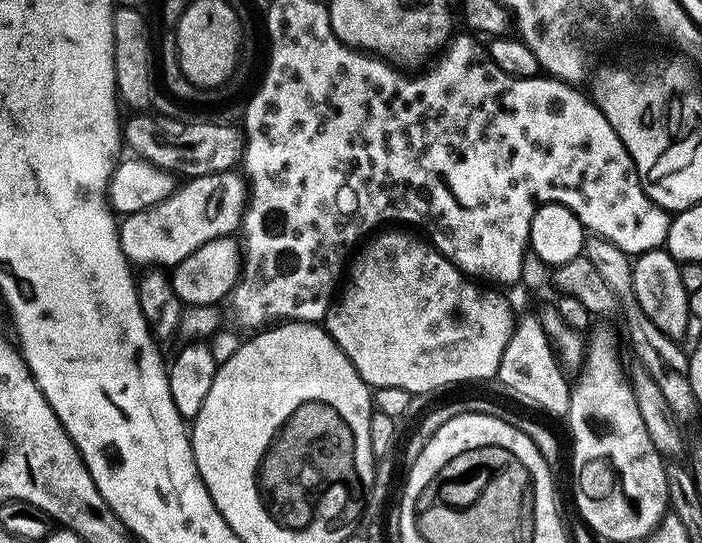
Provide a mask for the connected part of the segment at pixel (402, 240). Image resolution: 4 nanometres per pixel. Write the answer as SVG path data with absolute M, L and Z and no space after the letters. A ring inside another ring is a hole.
M381 231L376 234L381 236L373 235L351 257L346 279L323 318L323 327L332 335L346 358L350 358L354 370L358 370L360 377L376 390L401 387L419 394L444 388L447 384L488 380L491 376L493 379L500 371L502 354L514 327L512 308L507 298L499 296L496 293L499 291L479 288L475 279L451 264L427 239L419 240L408 233L411 231L400 231L404 232Z

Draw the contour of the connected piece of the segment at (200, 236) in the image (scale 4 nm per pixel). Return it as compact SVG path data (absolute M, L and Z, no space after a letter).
M233 170L193 176L186 182L189 184L177 187L172 196L161 204L127 213L119 221L120 245L126 258L136 266L175 266L190 258L198 246L219 236L233 235L243 225L250 202L249 181L238 173Z

